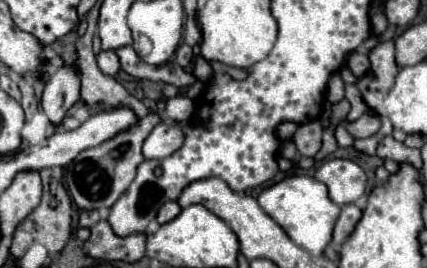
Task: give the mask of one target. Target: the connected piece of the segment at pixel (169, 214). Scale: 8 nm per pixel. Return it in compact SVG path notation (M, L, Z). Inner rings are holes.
M170 200L170 202L166 202L166 204L162 204L162 208L160 208L160 212L158 212L158 224L164 224L166 220L172 220L174 216L178 216L178 212L180 212L182 208L180 208L180 204L178 202L174 202L174 200Z

